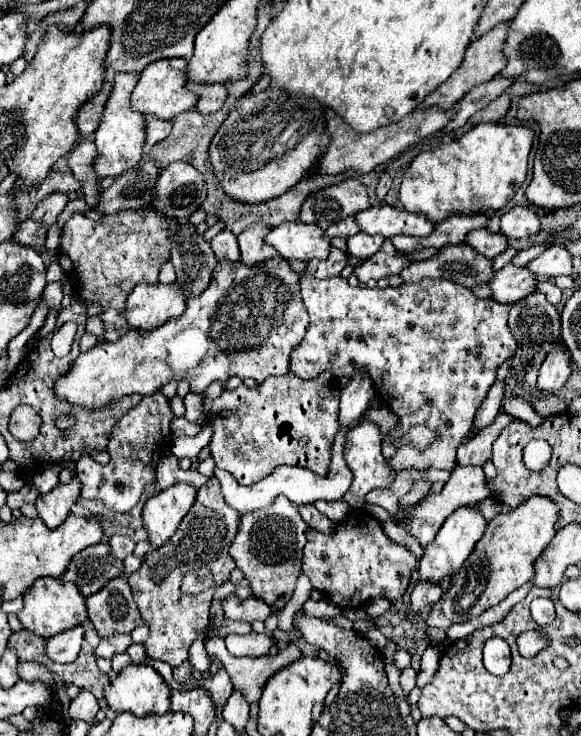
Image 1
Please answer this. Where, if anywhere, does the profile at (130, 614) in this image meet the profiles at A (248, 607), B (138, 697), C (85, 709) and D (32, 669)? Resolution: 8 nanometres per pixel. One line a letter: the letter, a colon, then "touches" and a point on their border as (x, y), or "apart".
A: apart
B: apart
C: apart
D: apart

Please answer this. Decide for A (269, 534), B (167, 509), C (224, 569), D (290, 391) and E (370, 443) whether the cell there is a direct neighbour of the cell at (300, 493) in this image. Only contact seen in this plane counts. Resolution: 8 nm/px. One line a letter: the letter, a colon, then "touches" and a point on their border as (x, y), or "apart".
A: touches (272, 504)
B: apart
C: touches (224, 497)
D: touches (287, 465)
E: touches (346, 464)

